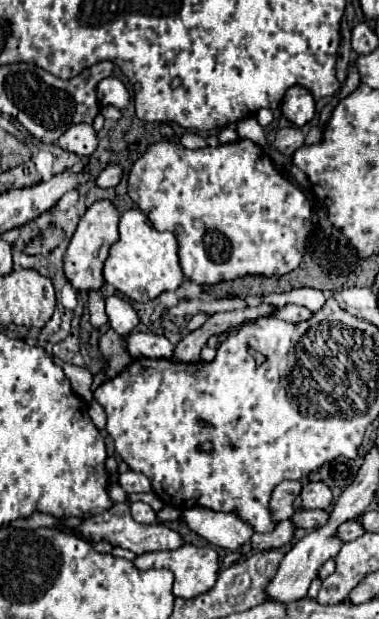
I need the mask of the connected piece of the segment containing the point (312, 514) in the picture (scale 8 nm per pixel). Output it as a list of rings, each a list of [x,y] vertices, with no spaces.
[[[313,509],[313,511],[297,511],[293,517],[293,523],[297,527],[303,529],[315,529],[315,527],[323,527],[329,521],[329,511],[325,509]]]

